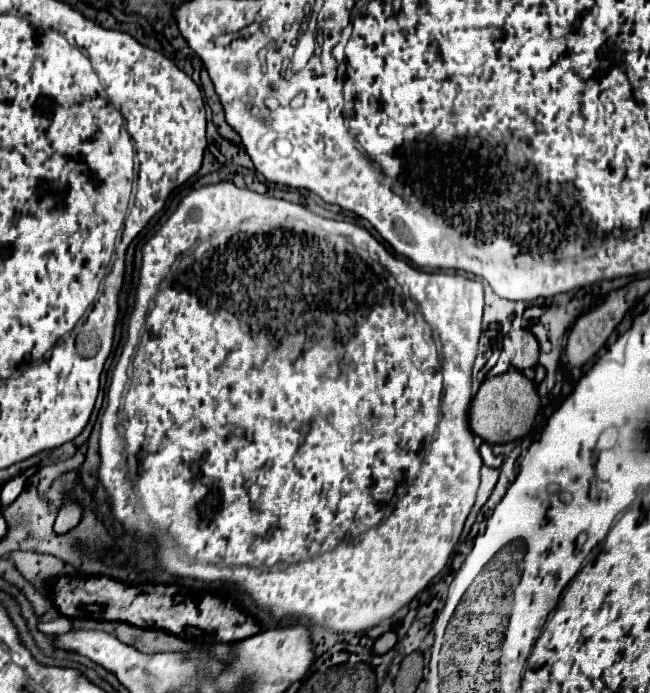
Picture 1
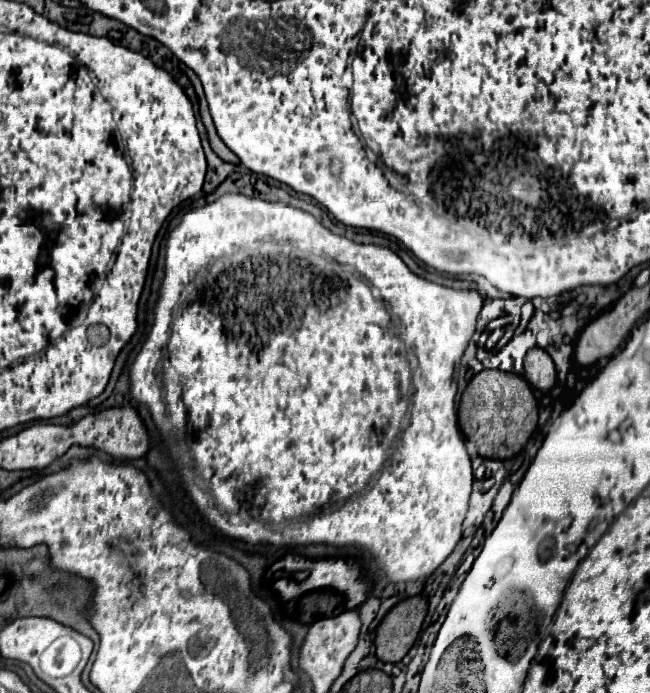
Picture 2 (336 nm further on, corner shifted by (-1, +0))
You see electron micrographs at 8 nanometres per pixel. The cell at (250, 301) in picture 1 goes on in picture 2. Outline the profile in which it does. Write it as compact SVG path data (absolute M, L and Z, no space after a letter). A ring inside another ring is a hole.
M224 194L224 196L222 196L222 198L218 198L218 200L216 200L216 202L212 202L212 204L206 204L206 206L202 206L202 208L196 208L196 210L190 210L190 212L188 212L188 214L186 214L186 216L184 216L184 218L182 218L182 222L180 222L180 224L178 224L178 226L176 226L176 228L174 228L174 230L172 230L172 232L170 232L170 238L168 238L168 244L166 244L166 268L164 268L164 282L162 282L162 288L160 288L160 300L158 300L158 304L156 304L156 318L154 318L154 326L152 326L152 330L150 330L150 334L148 334L148 338L146 338L146 342L144 342L144 346L142 346L142 350L140 350L140 354L138 354L138 356L136 356L136 360L134 360L134 364L132 364L132 368L130 368L130 392L132 392L132 396L134 396L134 400L138 400L138 402L142 402L142 404L146 404L146 406L148 406L148 410L150 410L150 414L152 414L152 418L154 418L154 422L156 422L156 426L157 426L157 427L158 427L158 429L159 429L159 430L160 430L160 432L161 432L161 435L162 435L162 438L163 438L163 443L164 443L164 444L165 444L165 445L167 445L167 446L166 446L166 448L168 448L168 452L169 452L169 453L171 453L171 461L172 461L172 462L174 462L174 463L175 463L175 465L176 465L176 467L177 467L177 470L178 470L178 473L179 473L179 476L180 476L180 481L181 481L181 482L182 482L182 484L183 484L183 486L184 486L184 488L185 488L185 489L186 489L186 491L188 491L188 494L189 494L189 496L190 496L190 497L191 497L191 499L192 499L192 500L193 500L193 502L194 502L194 504L195 504L195 505L196 505L196 507L197 507L197 509L198 509L198 510L199 510L199 512L200 512L200 513L201 513L201 514L202 514L202 515L203 515L203 518L204 518L204 520L205 520L205 521L207 521L207 522L208 522L208 523L210 523L210 524L211 524L211 525L212 525L212 526L214 526L214 527L215 527L215 528L218 528L218 530L220 530L220 531L222 531L222 532L223 532L223 533L224 533L224 534L226 534L226 535L228 535L228 536L230 536L230 537L233 537L233 538L237 538L237 539L242 539L242 541L244 541L244 542L246 542L246 543L247 543L247 544L250 544L250 545L251 545L251 546L256 546L256 545L259 545L259 544L274 544L274 546L278 546L278 548L280 548L280 546L288 546L288 544L296 544L296 546L300 546L300 544L330 544L330 546L338 546L338 548L342 548L342 546L352 546L352 548L356 548L356 550L360 550L360 552L366 552L366 554L364 554L364 556L366 556L366 558L368 558L368 560L370 560L370 564L372 564L372 566L374 566L374 568L376 568L376 570L380 570L380 572L382 572L382 574L384 574L384 576L386 576L386 578L388 578L388 580L390 580L390 582L410 582L410 580L418 580L418 578L428 578L428 576L430 576L430 574L432 574L432 572L435 572L435 570L436 570L436 569L437 569L437 568L438 568L438 567L439 567L439 566L440 566L440 564L442 564L442 562L444 562L444 560L446 560L446 558L448 558L448 554L450 554L450 552L452 552L452 550L454 550L454 546L456 546L456 544L458 544L458 540L460 540L460 538L462 538L462 520L464 520L464 516L466 516L466 510L468 510L468 498L470 498L470 492L472 492L472 482L474 482L474 476L472 476L472 466L470 466L470 456L468 456L468 452L466 452L466 446L464 446L464 438L462 438L462 434L460 434L460 428L458 428L458 416L456 416L456 404L454 404L454 396L456 396L456 390L452 390L452 378L454 378L454 370L456 370L456 366L460 366L460 358L462 358L462 354L464 354L464 350L466 350L466 346L468 346L468 340L470 340L470 338L472 338L472 334L474 334L474 326L476 326L476 316L478 316L478 312L480 312L480 308L482 308L482 304L484 304L484 300L480 300L480 296L476 296L476 292L464 292L464 290L452 290L452 288L446 288L446 286L440 286L440 284L434 284L434 282L428 282L428 280L424 280L424 278L420 278L420 276L416 276L416 274L412 274L412 272L410 272L410 270L408 270L408 266L406 266L406 264L404 264L404 262L402 262L402 258L400 258L400 256L398 256L398 255L397 255L397 254L396 254L396 253L394 253L394 252L393 252L393 251L392 251L392 250L388 250L388 248L382 248L382 246L378 246L378 245L374 245L374 244L361 244L361 243L356 243L356 242L354 242L354 241L352 241L352 240L350 240L350 239L348 239L348 238L346 238L346 237L344 237L344 236L340 236L340 235L337 235L337 234L332 234L332 232L330 232L330 230L326 230L326 228L324 228L324 226L322 226L322 224L320 224L320 222L318 222L318 220L316 220L316 218L314 218L314 216L312 216L312 214L308 214L308 212L304 212L304 210L298 210L298 208L292 208L292 206L288 206L288 204L282 204L282 202L268 202L268 201L265 201L265 200L260 200L260 198L256 198L256 197L248 197L248 196L242 196L242 194ZM214 316L216 316L216 318L218 318L218 322L220 322L220 330L214 330ZM388 456L390 456L390 466L388 466L388 468L386 468L386 470L384 470L384 472L380 472L380 476L378 476L378 480L376 480L376 484L374 484L374 486L372 486L372 488L364 488L364 486L366 486L366 484L368 484L368 480L370 480L370 476L372 476L372 474L376 474L376 472L378 472L378 470L380 470L380 468L382 468L382 466L384 466L384 464L386 464L386 460L388 460Z

